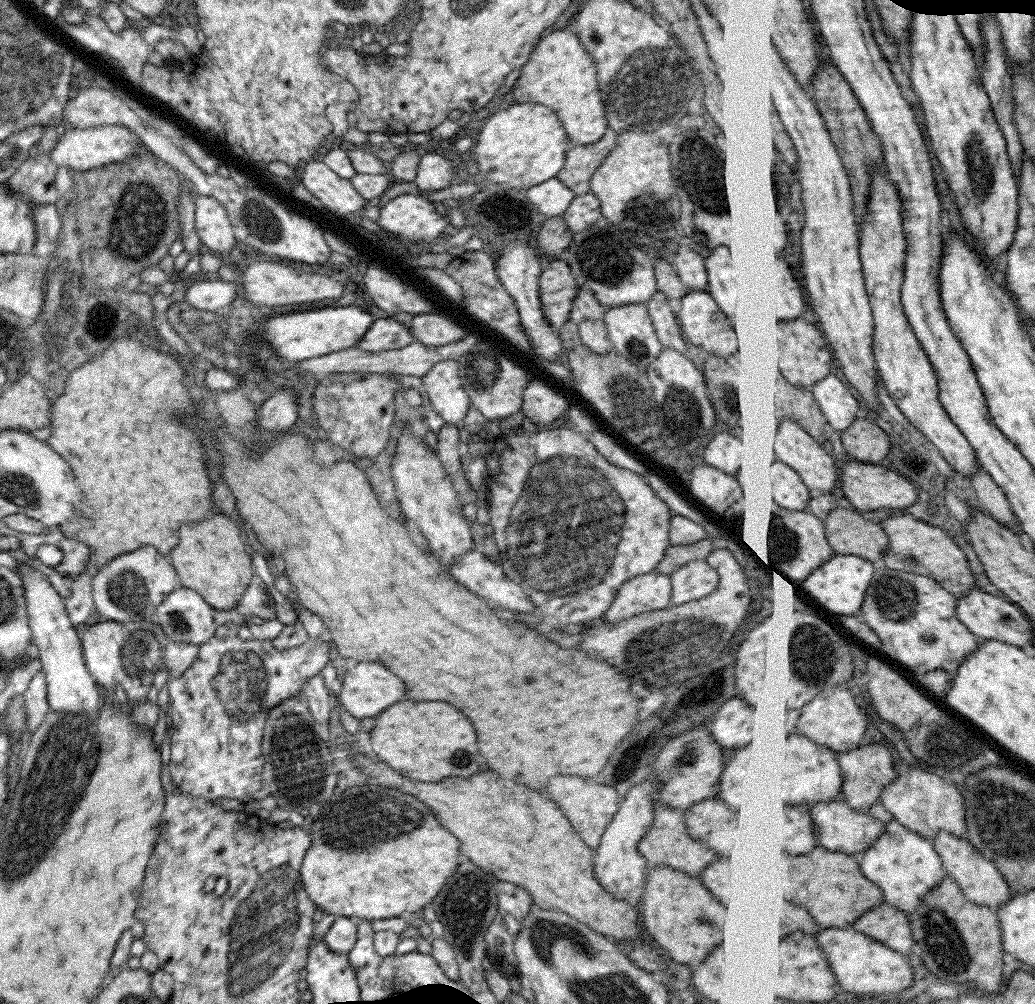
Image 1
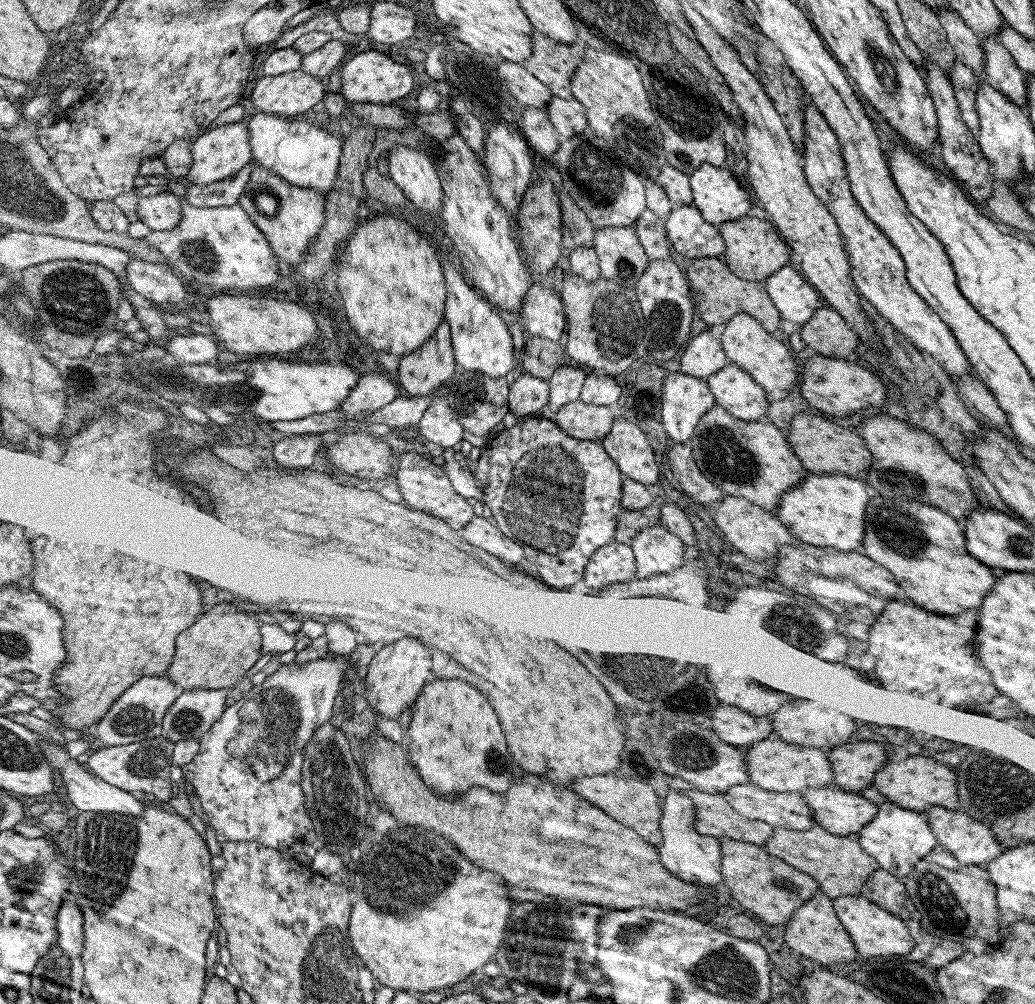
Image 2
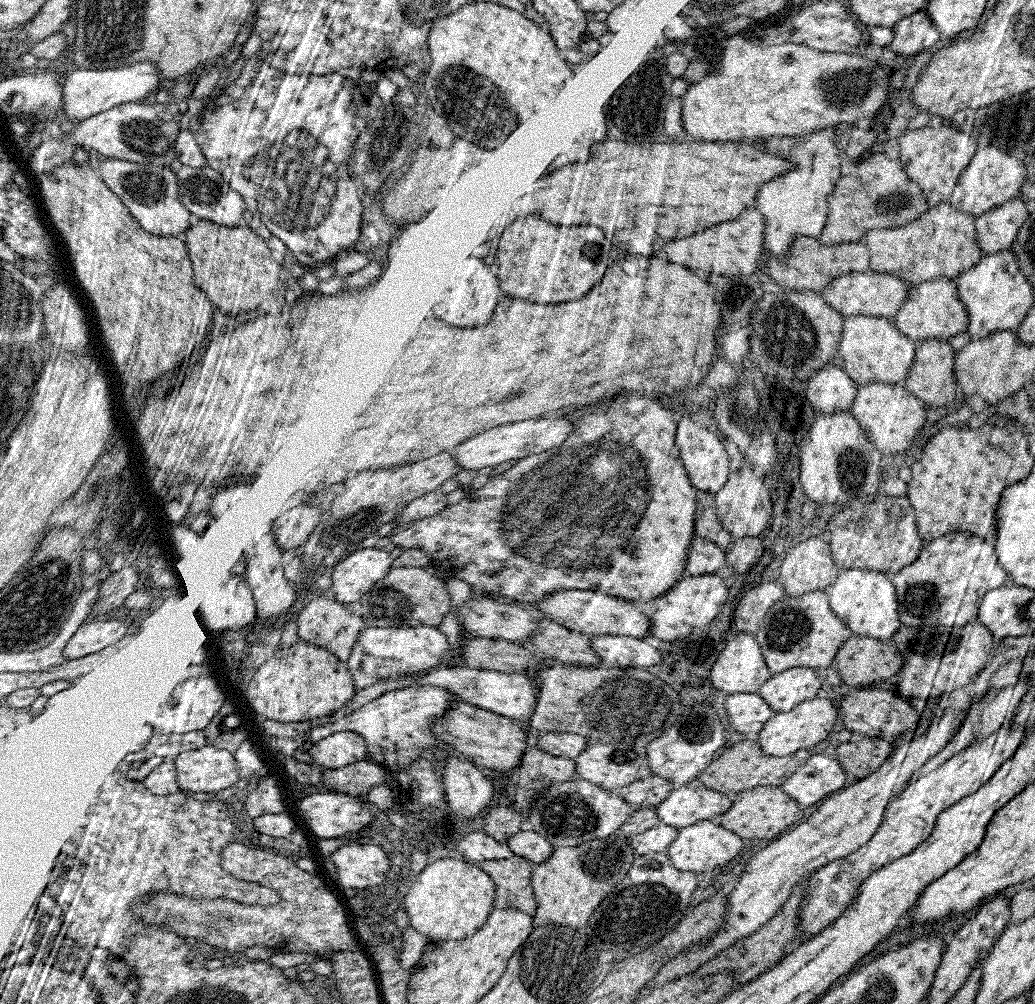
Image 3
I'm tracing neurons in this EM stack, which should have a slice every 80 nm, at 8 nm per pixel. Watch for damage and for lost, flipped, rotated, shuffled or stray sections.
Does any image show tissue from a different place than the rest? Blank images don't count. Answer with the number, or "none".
none

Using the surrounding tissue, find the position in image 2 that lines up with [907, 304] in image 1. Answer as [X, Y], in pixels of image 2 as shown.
[856, 189]

